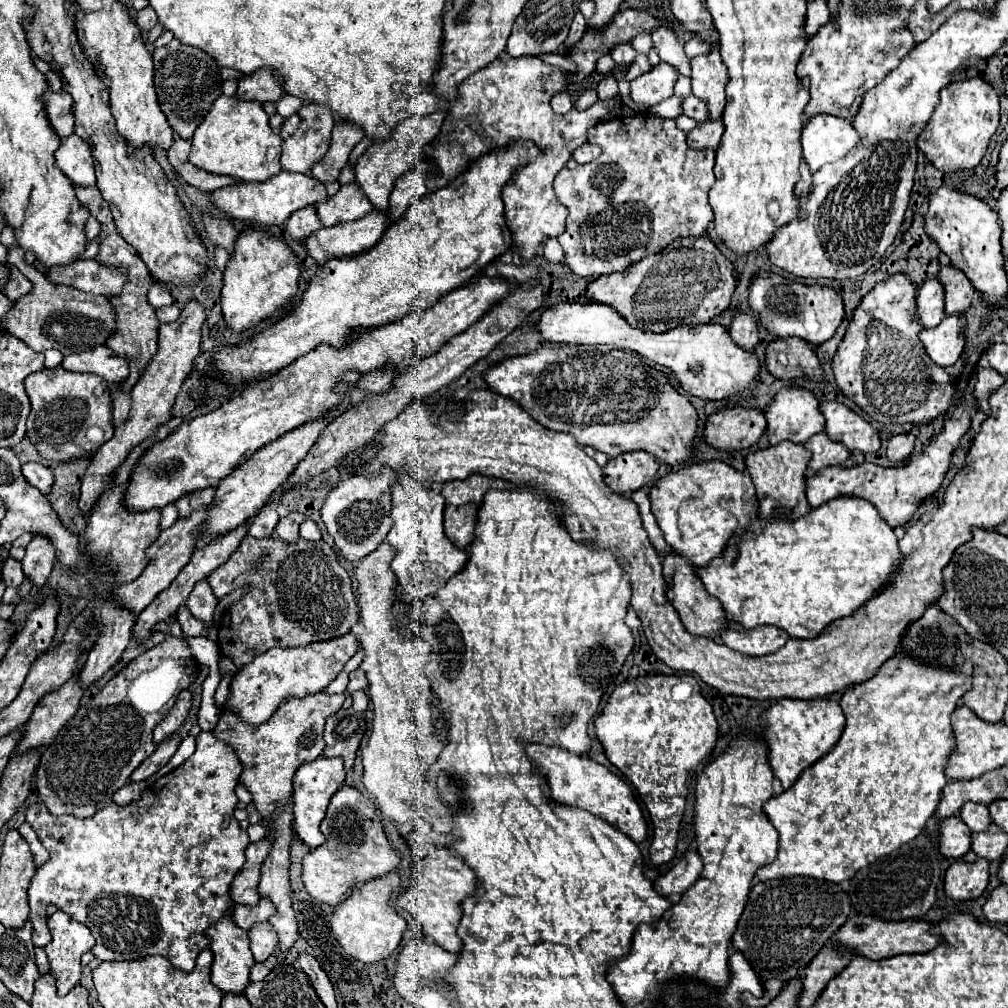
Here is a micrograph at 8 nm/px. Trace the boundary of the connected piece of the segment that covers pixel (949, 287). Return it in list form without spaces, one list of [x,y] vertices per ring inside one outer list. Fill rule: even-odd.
[[[942,266],[938,272],[938,280],[944,286],[944,296],[946,296],[946,314],[960,314],[964,312],[970,302],[972,302],[972,294],[974,294],[974,286],[968,280],[968,276],[954,268],[954,266]]]

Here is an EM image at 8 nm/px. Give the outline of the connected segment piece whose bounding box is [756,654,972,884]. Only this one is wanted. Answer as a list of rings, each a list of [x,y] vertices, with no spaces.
[[[896,654],[886,660],[870,680],[850,686],[844,692],[840,706],[846,716],[846,728],[838,744],[816,764],[806,768],[794,786],[764,804],[764,814],[778,830],[780,842],[776,860],[758,868],[756,880],[804,876],[840,884],[874,860],[896,852],[924,830],[946,786],[944,766],[950,750],[954,750],[950,714],[962,694],[970,690],[972,664],[958,656],[958,666],[958,670],[930,668],[918,664],[914,658]]]

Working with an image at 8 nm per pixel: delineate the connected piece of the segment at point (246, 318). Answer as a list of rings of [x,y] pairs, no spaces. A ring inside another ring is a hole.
[[[246,230],[240,234],[238,244],[234,246],[234,256],[230,256],[224,270],[222,312],[226,326],[232,332],[256,328],[278,308],[290,304],[290,298],[294,298],[298,292],[298,280],[298,258],[280,238],[256,230]]]

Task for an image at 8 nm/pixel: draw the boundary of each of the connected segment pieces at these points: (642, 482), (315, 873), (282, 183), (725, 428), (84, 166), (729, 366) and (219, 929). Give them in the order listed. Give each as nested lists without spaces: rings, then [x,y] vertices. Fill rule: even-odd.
[[[626,452],[604,466],[604,482],[614,492],[628,496],[634,490],[648,486],[658,468],[658,460],[648,452]]]
[[[344,786],[338,794],[334,794],[320,830],[326,836],[326,842],[316,850],[310,850],[302,860],[302,882],[310,896],[320,902],[330,906],[342,904],[350,892],[368,880],[386,876],[400,864],[400,854],[386,840],[374,802],[352,786]],[[350,852],[356,852],[356,862],[348,860]]]
[[[282,170],[274,178],[266,182],[236,182],[232,186],[218,188],[216,192],[210,192],[210,202],[226,216],[236,218],[240,222],[260,224],[260,226],[280,226],[284,220],[292,216],[292,212],[326,200],[324,184],[314,180],[308,174],[294,174]]]
[[[732,404],[708,416],[704,438],[716,448],[740,450],[758,444],[766,426],[764,410]]]
[[[76,134],[62,138],[60,148],[54,154],[56,166],[78,186],[96,186],[92,148]]]
[[[562,302],[548,308],[538,328],[548,342],[558,344],[586,344],[586,346],[612,346],[618,350],[632,350],[654,364],[668,368],[676,374],[680,386],[688,390],[692,396],[702,400],[724,400],[738,392],[752,394],[758,380],[758,358],[750,352],[744,352],[730,340],[730,334],[720,324],[698,324],[698,326],[680,326],[662,334],[644,332],[640,328],[632,328],[614,308],[606,304],[588,302],[588,304],[570,304]]]
[[[228,910],[216,924],[212,924],[206,935],[211,941],[208,948],[214,954],[212,982],[222,992],[244,992],[248,972],[254,964],[246,930],[236,926],[232,912]]]

